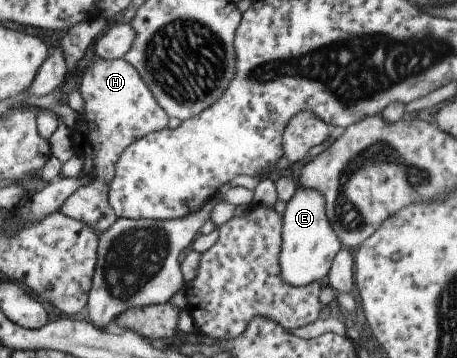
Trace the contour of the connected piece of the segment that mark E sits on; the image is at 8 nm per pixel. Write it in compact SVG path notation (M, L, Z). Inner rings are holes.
M296 188L283 213L283 251L281 270L285 282L294 287L322 279L328 273L332 258L342 247L325 214L325 197L316 188Z

